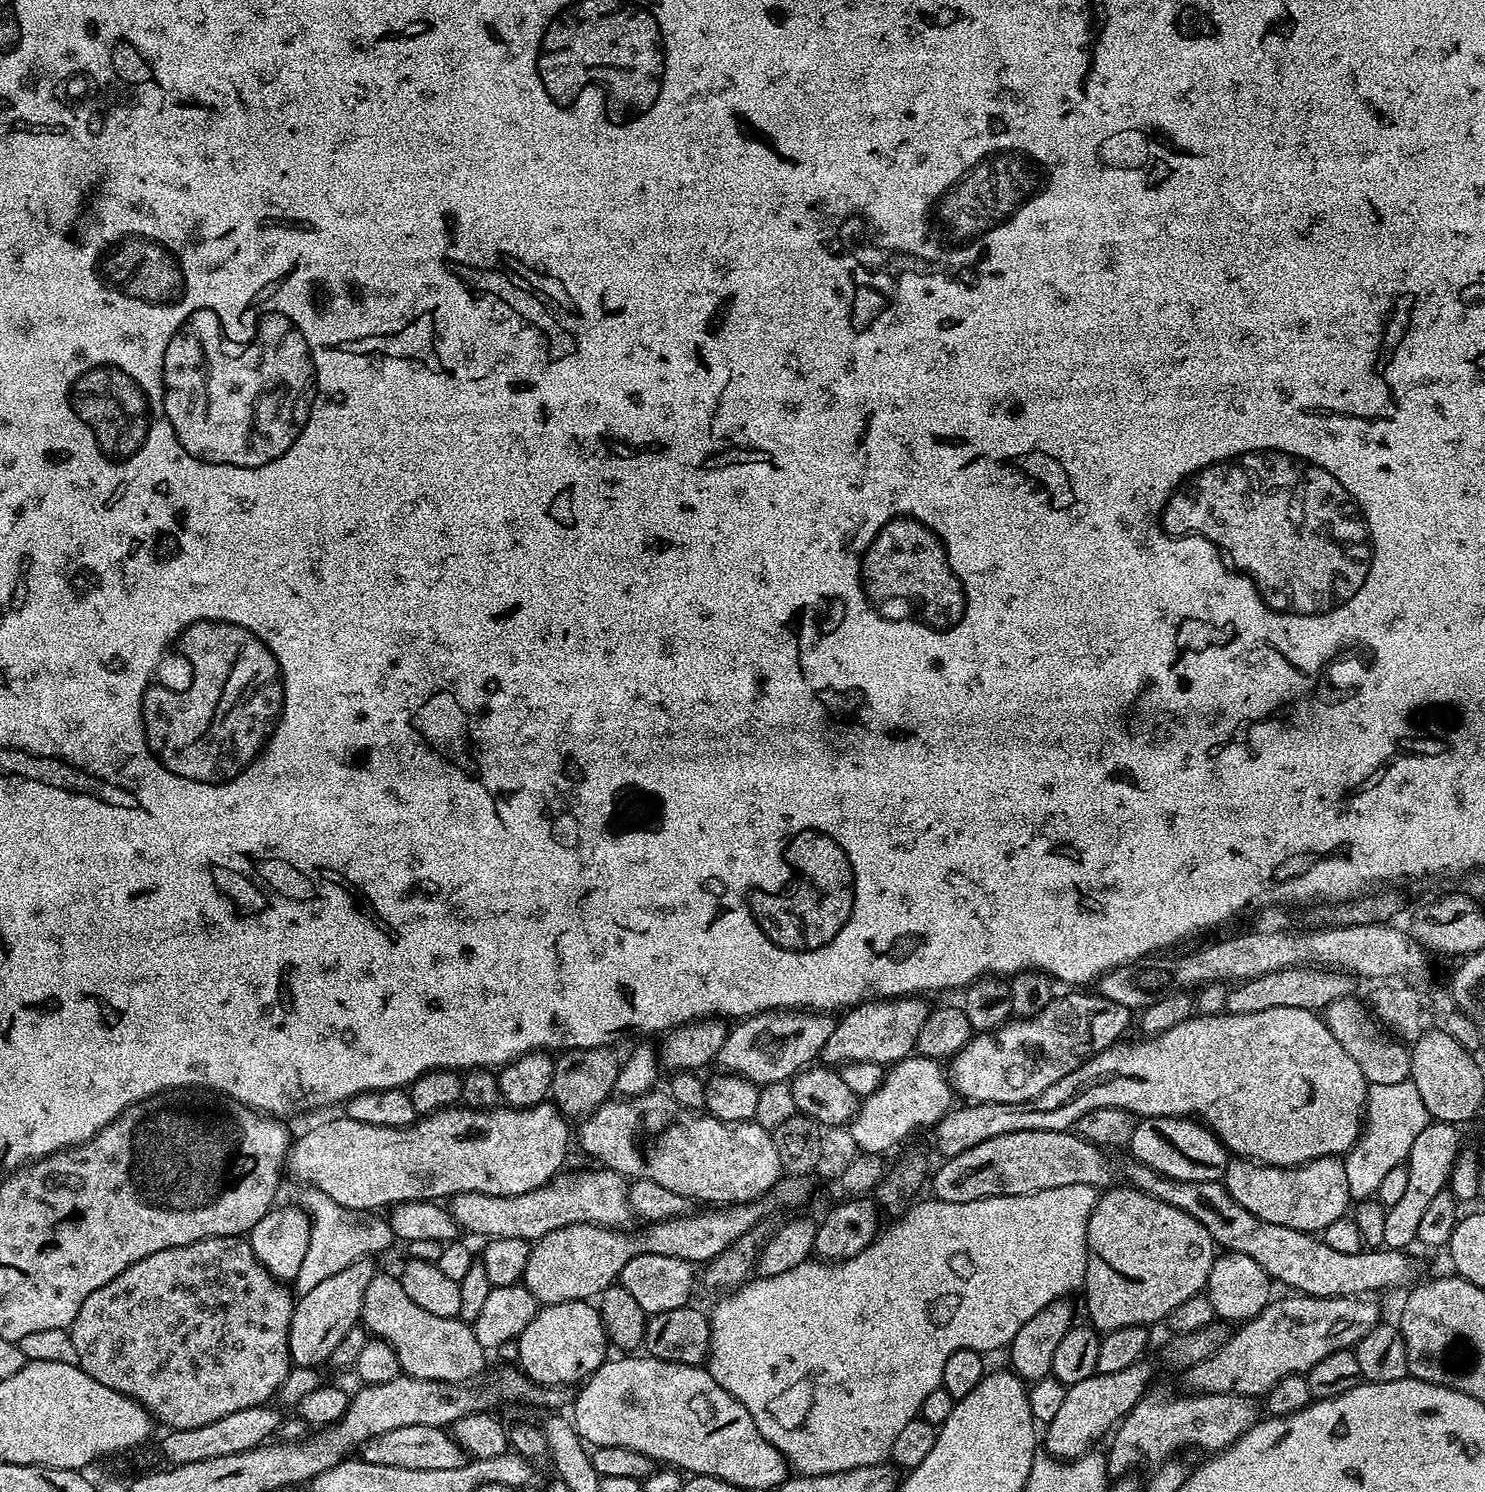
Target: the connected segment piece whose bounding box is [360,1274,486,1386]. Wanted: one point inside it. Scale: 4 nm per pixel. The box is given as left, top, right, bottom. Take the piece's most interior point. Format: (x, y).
(429, 1348)

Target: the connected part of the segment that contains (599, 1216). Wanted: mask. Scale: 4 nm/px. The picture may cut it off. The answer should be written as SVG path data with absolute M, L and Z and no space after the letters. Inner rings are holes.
M603 1166L571 1180L565 1174L557 1175L549 1184L517 1196L490 1194L458 1194L447 1201L446 1207L463 1233L473 1232L483 1238L522 1238L529 1242L541 1240L546 1234L575 1224L600 1224L603 1228L624 1230L634 1220L628 1201L629 1181L614 1170Z

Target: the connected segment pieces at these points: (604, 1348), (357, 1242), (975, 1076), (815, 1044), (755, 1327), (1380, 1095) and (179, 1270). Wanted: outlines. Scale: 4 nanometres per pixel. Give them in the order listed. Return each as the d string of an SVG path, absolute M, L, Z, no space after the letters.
M586 1300L543 1305L530 1326L522 1330L517 1344L519 1371L549 1388L579 1385L604 1365L610 1352L599 1307Z
M313 1191L312 1208L312 1230L310 1232L310 1246L306 1246L306 1255L301 1268L298 1269L294 1281L294 1288L297 1293L303 1294L313 1290L317 1285L321 1285L326 1278L333 1277L334 1274L341 1273L364 1256L372 1256L376 1252L384 1252L391 1244L394 1244L392 1228L387 1219L374 1220L369 1224L363 1224L360 1220L355 1220L353 1213L349 1209L343 1208L338 1202L334 1202L326 1194Z
M1072 990L1069 996L1057 995L1050 1002L1050 1006L1046 1006L1046 1010L1042 1010L1042 1014L1037 1016L1029 1016L1027 1018L1013 1018L1008 1021L1007 1024L1003 1024L1001 1028L996 1029L994 1032L981 1032L973 1035L972 1041L966 1045L965 1048L958 1053L957 1056L951 1057L950 1065L952 1064L952 1070L950 1068L950 1081L953 1089L959 1095L966 1096L966 1100L970 1102L979 1102L982 1104L1015 1104L1017 1106L1035 1101L1039 1098L1045 1090L1050 1086L1054 1086L1060 1080L1066 1078L1066 1074L1070 1074L1074 1070L1078 1070L1078 1066L1082 1066L1092 1056L1097 1056L1102 1050L1106 1050L1111 1044L1117 1043L1121 1039L1120 1036L1128 1028L1128 1023L1133 1023L1134 1012L1133 1009L1126 1006L1120 1006L1117 1002L1112 1002L1108 998L1104 998L1099 994L1092 994L1087 996L1087 991L1084 990Z
M739 1021L731 1027L716 1062L757 1086L785 1083L819 1057L828 1038L828 1028L744 1028Z
M1085 1184L1059 1186L1025 1196L986 1197L970 1202L921 1199L913 1203L888 1230L881 1231L871 1246L854 1258L839 1262L821 1262L809 1258L794 1266L794 1270L786 1270L786 1274L749 1279L731 1294L725 1295L728 1297L710 1312L712 1343L706 1361L708 1372L718 1386L722 1386L730 1395L738 1398L746 1410L750 1410L750 1418L754 1418L758 1430L788 1459L789 1465L797 1473L821 1476L854 1470L858 1466L885 1463L891 1457L894 1442L898 1442L898 1434L902 1434L906 1422L917 1419L926 1396L934 1394L934 1390L943 1385L946 1362L954 1350L972 1348L975 1352L989 1354L995 1348L1007 1349L1018 1330L1030 1318L1043 1311L1052 1301L1063 1301L1071 1297L1071 1292L1079 1293L1083 1289L1088 1261L1088 1223L1097 1199L1097 1189Z
M1411 1079L1394 1082L1390 1086L1371 1085L1368 1089L1368 1102L1364 1106L1364 1119L1362 1131L1359 1138L1356 1139L1356 1144L1351 1152L1343 1157L1348 1195L1356 1202L1375 1197L1382 1177L1389 1170L1394 1170L1394 1166L1407 1161L1410 1146L1414 1146L1414 1138L1418 1138L1418 1134L1422 1134L1422 1130L1426 1130L1426 1126L1430 1123L1426 1106L1422 1106L1422 1094L1418 1094L1418 1090L1412 1085Z
M211 1236L186 1246L158 1250L158 1254L150 1254L150 1258L142 1258L142 1262L134 1262L118 1278L106 1282L86 1302L82 1302L82 1310L78 1310L78 1318L74 1318L71 1326L74 1350L78 1350L78 1366L94 1382L102 1382L102 1386L110 1386L110 1390L118 1390L118 1394L126 1394L131 1400L137 1400L143 1408L148 1409L157 1421L169 1424L169 1429L197 1428L206 1426L216 1419L225 1418L238 1410L247 1407L267 1405L279 1393L282 1382L286 1382L294 1365L290 1352L291 1316L294 1296L287 1283L275 1280L273 1276L254 1258L254 1250L247 1239L239 1236Z

